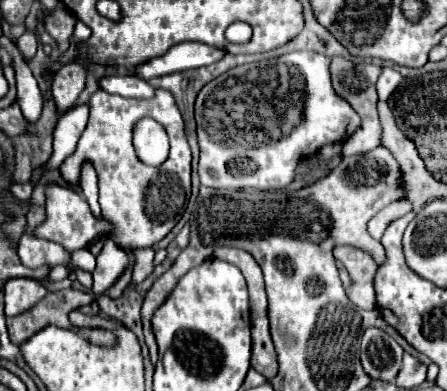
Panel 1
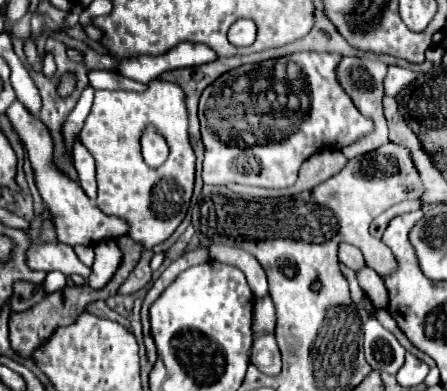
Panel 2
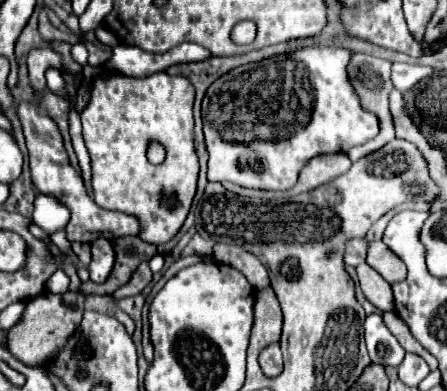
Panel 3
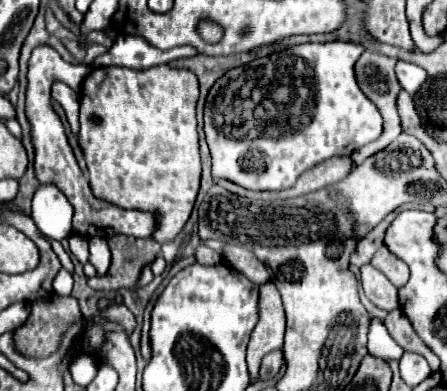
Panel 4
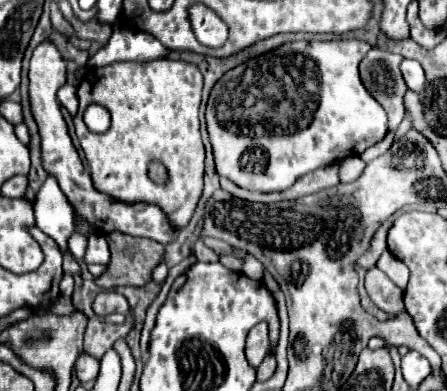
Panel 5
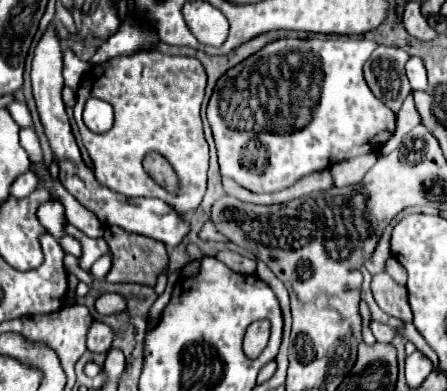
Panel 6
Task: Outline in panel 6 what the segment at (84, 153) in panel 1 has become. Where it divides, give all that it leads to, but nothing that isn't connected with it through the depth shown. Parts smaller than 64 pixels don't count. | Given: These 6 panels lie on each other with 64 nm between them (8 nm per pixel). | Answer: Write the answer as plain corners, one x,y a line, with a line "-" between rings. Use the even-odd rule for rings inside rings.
142,50
132,56
118,56
116,60
108,60
108,64
90,68
86,74
90,84
81,84
78,88
73,114
100,184
128,198
160,198
172,204
184,216
198,208
206,192
210,160
208,142
204,138
200,120
200,104
206,88
204,76
206,74
200,60
166,56
158,50
-
90,97
102,98
114,106
114,126
108,132
96,134
84,124
82,112
-
150,150
160,152
176,170
180,178
178,194
166,192
142,168
142,160

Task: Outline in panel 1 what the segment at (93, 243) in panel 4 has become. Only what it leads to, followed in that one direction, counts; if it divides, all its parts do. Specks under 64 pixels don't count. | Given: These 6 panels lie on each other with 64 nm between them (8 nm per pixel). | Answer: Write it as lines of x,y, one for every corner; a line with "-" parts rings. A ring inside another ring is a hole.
108,238
104,242
104,248
100,250
100,254
96,256
96,268
92,272
92,276
94,276
92,292
96,292
96,294
106,292
120,278
120,274
126,270
126,266
128,266
126,252

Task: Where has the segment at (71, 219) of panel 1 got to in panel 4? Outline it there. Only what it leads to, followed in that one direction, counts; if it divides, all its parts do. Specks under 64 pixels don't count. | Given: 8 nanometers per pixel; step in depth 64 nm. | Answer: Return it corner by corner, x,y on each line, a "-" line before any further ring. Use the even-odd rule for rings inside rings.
42,44
38,48
34,48
32,56
30,56
30,68
28,68
28,94
26,94
26,116
32,124
32,142
34,142
34,148
36,148
36,160
34,160
34,168
36,168
36,178
46,184
46,182
54,182
62,192
66,192
66,198
68,202
74,206
74,234
80,234
80,236
94,236
90,232
98,232
98,234
104,234
104,238
108,236
116,236
116,234
126,234
126,236
134,236
134,238
152,238
152,232
156,230
156,216
152,216
150,212
144,212
144,210
126,210
126,208
120,208
120,206
114,206
114,204
108,204
100,198
96,198
90,190
90,184
86,180
86,176
82,174
78,162
76,162
76,156
68,144
68,138
66,138
66,132
64,132
64,126
60,122
60,116
54,112
54,102
52,102
52,84
54,82
71,83
71,85
77,85
79,87
79,93
81,91
81,85
83,84
86,76
91,72
91,67
85,64
68,64
60,58
60,54
48,46
48,44

